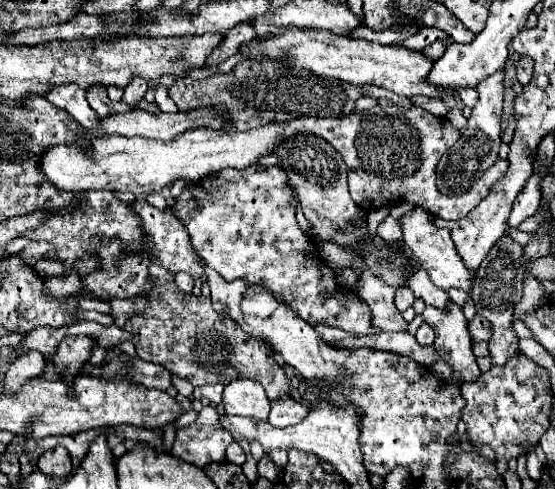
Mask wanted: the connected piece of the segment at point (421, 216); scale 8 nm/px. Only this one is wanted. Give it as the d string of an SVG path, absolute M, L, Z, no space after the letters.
M415 206L409 214L399 218L401 230L403 230L403 242L407 246L407 250L415 256L415 260L427 270L431 282L443 290L449 288L461 288L461 290L469 290L473 286L473 274L465 268L461 256L455 250L455 244L449 236L449 230L441 230L435 226L435 216L425 212L421 206Z

